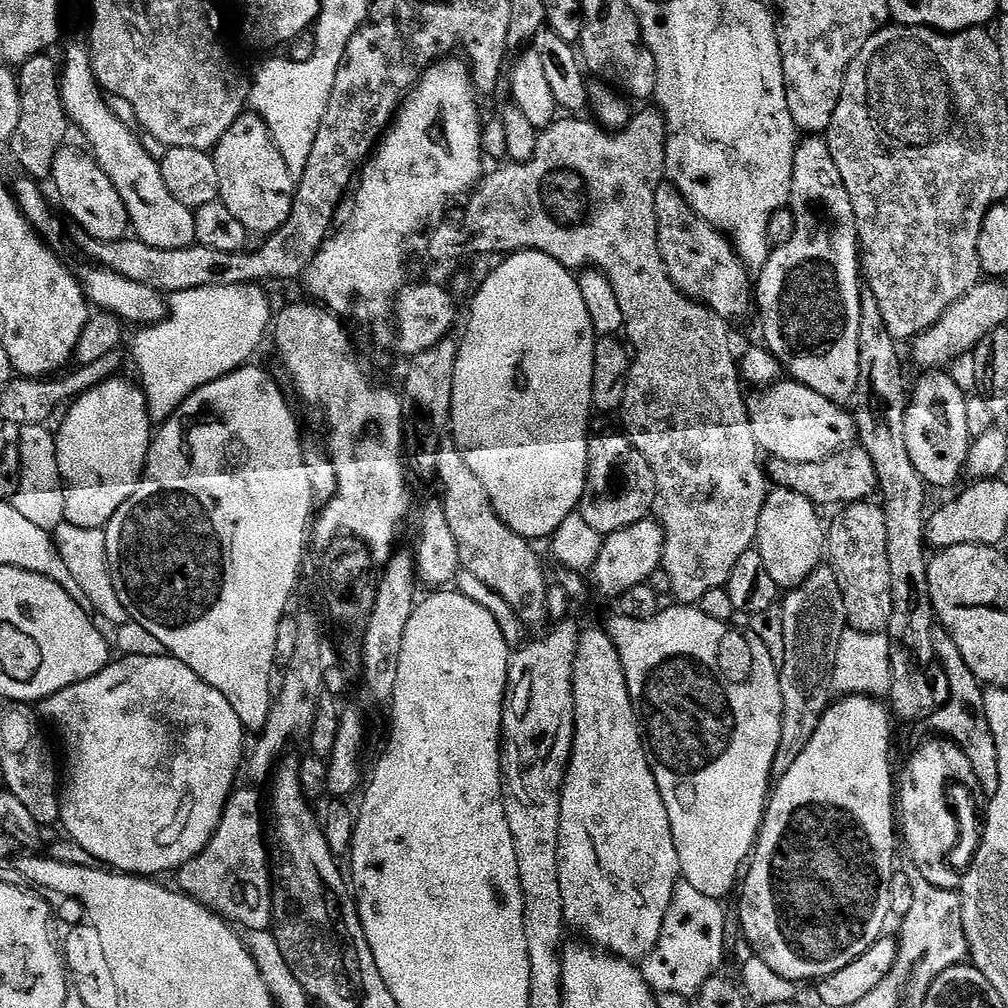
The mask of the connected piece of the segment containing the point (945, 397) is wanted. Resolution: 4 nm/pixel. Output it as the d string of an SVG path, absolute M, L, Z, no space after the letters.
M928 370L916 384L916 389L911 389L906 400L906 407L902 412L902 439L904 449L914 466L914 470L920 475L925 485L936 488L948 488L956 480L956 475L961 475L964 463L968 460L968 445L970 433L967 426L966 396L960 393L960 388L947 376L944 370Z

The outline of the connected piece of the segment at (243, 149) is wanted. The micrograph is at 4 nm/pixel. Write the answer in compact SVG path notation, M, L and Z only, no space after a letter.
M242 114L222 134L211 153L218 170L218 200L253 237L267 238L286 222L292 209L293 181L288 167L272 141L263 121L254 114Z

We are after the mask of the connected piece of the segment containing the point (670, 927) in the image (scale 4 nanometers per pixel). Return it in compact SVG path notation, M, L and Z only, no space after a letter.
M684 886L673 895L656 949L642 960L642 979L653 993L669 992L679 996L695 997L707 980L714 976L720 959L724 956L724 912L715 900L707 900L698 890Z

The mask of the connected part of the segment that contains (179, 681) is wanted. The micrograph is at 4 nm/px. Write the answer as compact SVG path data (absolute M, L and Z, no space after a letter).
M167 654L160 657L134 657L125 656L123 658L116 658L109 662L102 671L94 674L90 679L83 680L81 684L71 684L62 690L58 690L46 700L39 701L38 708L40 708L40 716L46 723L52 724L52 728L56 731L56 736L60 739L60 748L64 751L64 772L62 768L62 779L58 784L58 803L60 806L60 818L58 821L59 827L64 827L64 832L69 841L80 848L81 853L85 857L93 856L97 860L95 863L100 866L107 866L109 869L115 870L120 874L127 874L129 876L139 876L141 878L160 878L163 872L169 874L175 873L186 862L193 860L201 850L208 845L210 838L214 834L214 830L218 826L218 822L224 813L224 807L228 804L228 798L232 794L234 787L237 785L236 771L241 771L242 765L246 760L246 747L244 748L244 736L246 737L246 729L244 723L238 718L238 714L234 714L234 710L230 706L230 702L226 702L226 698L218 690L214 690L202 678L198 678L198 674L194 674L194 670L190 670L190 666L186 666L180 660L176 660Z

